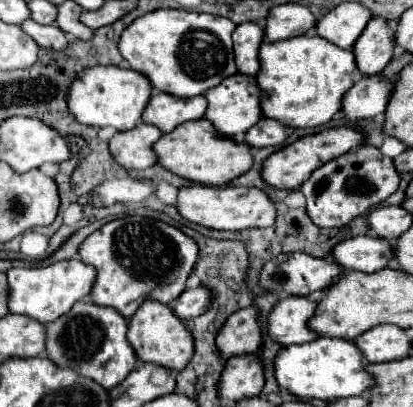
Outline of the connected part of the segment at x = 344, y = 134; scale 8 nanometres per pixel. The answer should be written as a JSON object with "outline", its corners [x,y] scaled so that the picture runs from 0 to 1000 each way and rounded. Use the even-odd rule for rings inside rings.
{"outline":[[[811,312],[811,317],[797,317],[797,322],[777,322],[777,327],[763,327],[763,332],[743,332],[743,337],[729,337],[719,342],[714,351],[705,356],[690,356],[685,366],[656,376],[642,400],[637,400],[637,415],[632,415],[632,440],[666,459],[666,464],[690,464],[690,469],[714,469],[729,459],[734,445],[743,445],[753,435],[753,425],[777,410],[782,400],[869,361],[879,346],[879,332],[864,322],[864,317],[850,317],[850,312]]]}

